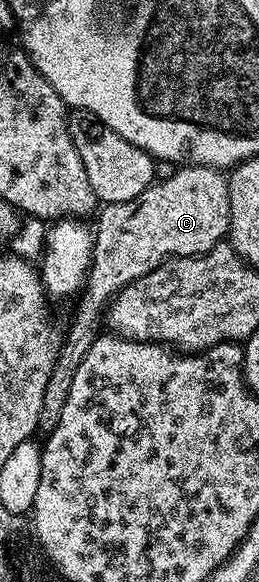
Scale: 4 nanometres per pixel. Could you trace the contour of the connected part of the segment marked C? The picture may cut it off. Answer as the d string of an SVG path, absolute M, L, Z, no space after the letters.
M203 164L179 166L171 178L150 184L144 192L137 194L137 198L129 202L103 204L98 209L94 220L91 269L87 272L85 287L74 301L76 302L75 313L71 316L71 325L67 328L67 337L64 338L63 345L58 345L55 365L49 374L43 404L39 407L39 428L43 430L50 430L57 426L61 418L61 409L65 406L65 398L69 398L69 386L73 382L73 374L77 374L77 366L81 366L85 354L89 354L89 346L97 342L101 334L99 320L101 324L109 303L118 296L122 288L137 282L137 278L149 274L169 258L203 256L213 246L224 243L225 237L231 231L227 176L220 169L206 168Z

